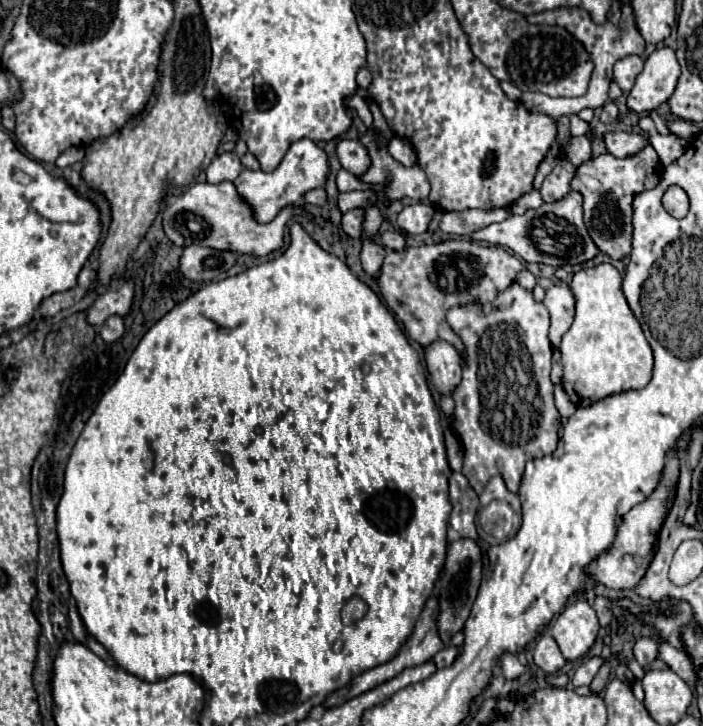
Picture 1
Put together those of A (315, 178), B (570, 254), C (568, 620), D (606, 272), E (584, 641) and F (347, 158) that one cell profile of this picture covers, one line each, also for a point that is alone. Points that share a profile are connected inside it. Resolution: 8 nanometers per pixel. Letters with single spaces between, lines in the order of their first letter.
A
B
C E
D
F

